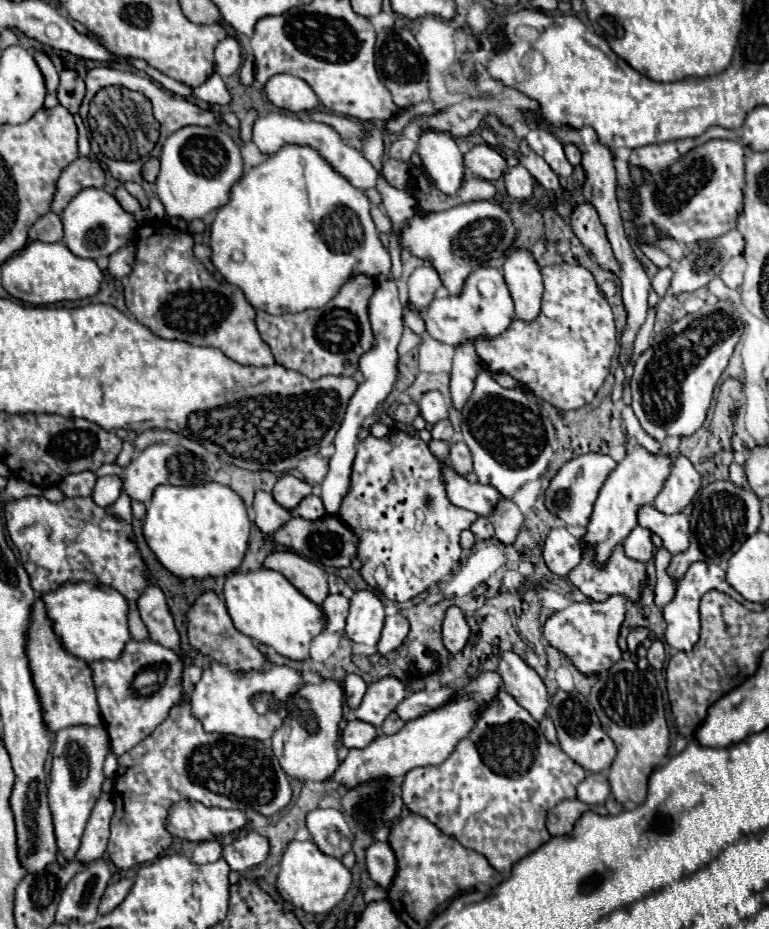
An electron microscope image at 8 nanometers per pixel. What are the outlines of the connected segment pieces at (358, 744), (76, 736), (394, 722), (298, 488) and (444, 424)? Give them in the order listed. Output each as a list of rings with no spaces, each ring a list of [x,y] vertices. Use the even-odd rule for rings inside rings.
[[[352,720],[346,724],[342,732],[342,744],[346,748],[366,748],[374,738],[378,736],[378,730],[362,720]]]
[[[70,726],[62,728],[54,736],[52,744],[52,772],[50,772],[50,786],[48,786],[48,802],[54,816],[54,832],[58,850],[64,858],[72,858],[80,846],[82,832],[86,828],[86,820],[102,796],[104,772],[102,764],[108,754],[108,732],[104,728],[94,726]]]
[[[390,712],[390,716],[384,720],[384,724],[382,724],[382,734],[394,734],[394,732],[398,732],[400,728],[404,726],[404,720],[396,714],[396,712]]]
[[[292,474],[280,476],[274,486],[274,492],[272,492],[274,500],[288,510],[294,510],[300,504],[300,500],[310,494],[312,494],[312,486]]]
[[[440,420],[438,424],[434,424],[434,428],[432,428],[432,438],[434,438],[434,440],[450,442],[452,436],[454,436],[454,428],[452,428],[450,420]]]

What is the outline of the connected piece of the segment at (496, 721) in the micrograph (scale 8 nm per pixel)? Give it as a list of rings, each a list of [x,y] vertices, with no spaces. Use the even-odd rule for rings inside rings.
[[[502,690],[498,698],[488,704],[480,722],[464,740],[460,740],[446,762],[438,766],[414,768],[406,774],[402,800],[410,812],[428,818],[446,836],[452,836],[462,846],[484,854],[490,866],[496,868],[502,878],[508,878],[514,862],[550,840],[546,814],[564,798],[576,798],[576,784],[582,782],[584,776],[584,768],[568,758],[558,744],[550,744],[542,734],[540,724],[508,692]]]

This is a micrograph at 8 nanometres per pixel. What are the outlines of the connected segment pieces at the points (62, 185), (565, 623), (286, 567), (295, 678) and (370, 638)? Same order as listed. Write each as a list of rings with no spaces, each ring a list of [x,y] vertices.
[[[78,156],[66,170],[60,174],[56,182],[56,190],[52,196],[50,210],[54,214],[62,214],[66,204],[82,190],[82,188],[102,188],[104,186],[104,168],[94,160],[94,156]]]
[[[610,596],[604,602],[574,602],[572,606],[550,616],[542,628],[542,634],[554,648],[564,652],[580,672],[588,676],[604,672],[622,658],[622,650],[618,648],[618,634],[626,616],[626,604],[628,600],[624,596]]]
[[[278,550],[268,554],[264,560],[264,568],[276,570],[286,576],[314,604],[322,604],[328,596],[326,572],[304,556],[298,556],[296,552]]]
[[[210,662],[192,692],[192,714],[202,722],[206,732],[270,740],[274,730],[282,726],[282,720],[286,718],[286,700],[298,692],[302,684],[302,674],[288,666],[272,664],[268,672],[234,674],[226,666]]]
[[[358,590],[350,598],[350,614],[346,618],[346,636],[352,642],[376,646],[384,626],[384,604],[372,590]]]

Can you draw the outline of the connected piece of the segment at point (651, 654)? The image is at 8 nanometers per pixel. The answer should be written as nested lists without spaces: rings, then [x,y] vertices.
[[[654,640],[652,642],[652,646],[648,648],[648,662],[650,662],[650,666],[652,668],[656,668],[656,670],[662,670],[662,666],[664,666],[664,644],[660,642],[660,640]]]

